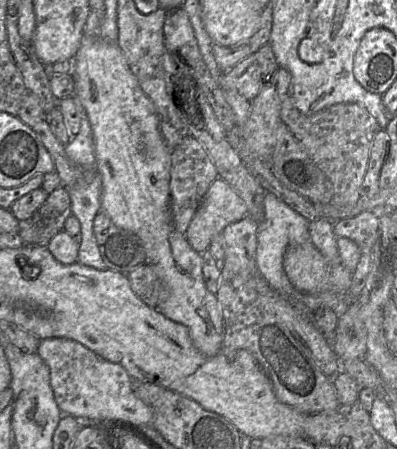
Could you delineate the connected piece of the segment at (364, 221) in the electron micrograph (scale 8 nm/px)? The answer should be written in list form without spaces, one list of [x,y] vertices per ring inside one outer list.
[[[363,211],[355,216],[332,222],[335,236],[352,240],[361,253],[372,252],[379,229],[378,214]]]

